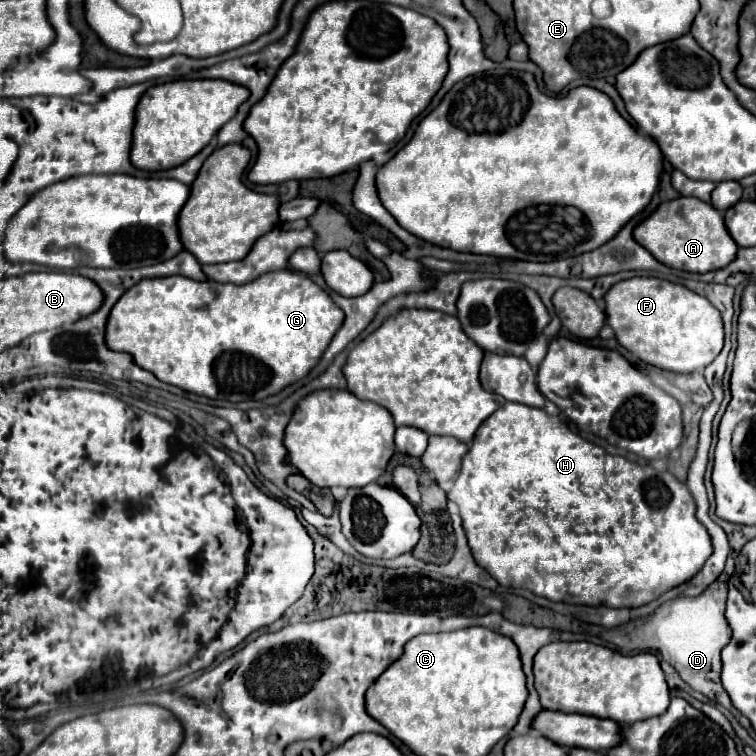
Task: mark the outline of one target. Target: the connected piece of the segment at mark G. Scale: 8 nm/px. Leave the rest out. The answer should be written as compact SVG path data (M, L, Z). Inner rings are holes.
M267 272L267 276L241 286L163 276L141 280L119 298L107 320L105 340L107 348L131 354L135 364L155 374L161 382L207 398L243 402L263 400L307 376L341 322L343 312L339 312L339 306L309 276L299 272Z

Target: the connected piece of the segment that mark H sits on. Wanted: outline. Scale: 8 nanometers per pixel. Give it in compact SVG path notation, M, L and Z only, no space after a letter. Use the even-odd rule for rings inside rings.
M507 402L503 408L493 412L477 430L469 452L463 458L461 474L455 482L455 488L447 494L449 500L453 500L459 506L463 528L469 540L469 548L473 552L475 562L485 568L501 586L507 588L523 588L531 590L537 596L545 596L553 602L567 602L567 604L587 604L587 606L609 606L609 608L635 608L643 606L655 598L659 598L663 592L687 582L695 572L699 572L705 564L705 560L711 556L711 536L707 534L707 528L695 518L695 500L687 488L687 484L679 482L671 472L663 470L657 472L651 464L639 466L623 456L611 456L603 454L601 446L595 446L587 440L583 440L579 434L571 432L565 422L559 420L559 416L549 416L543 408L531 408L525 404Z

